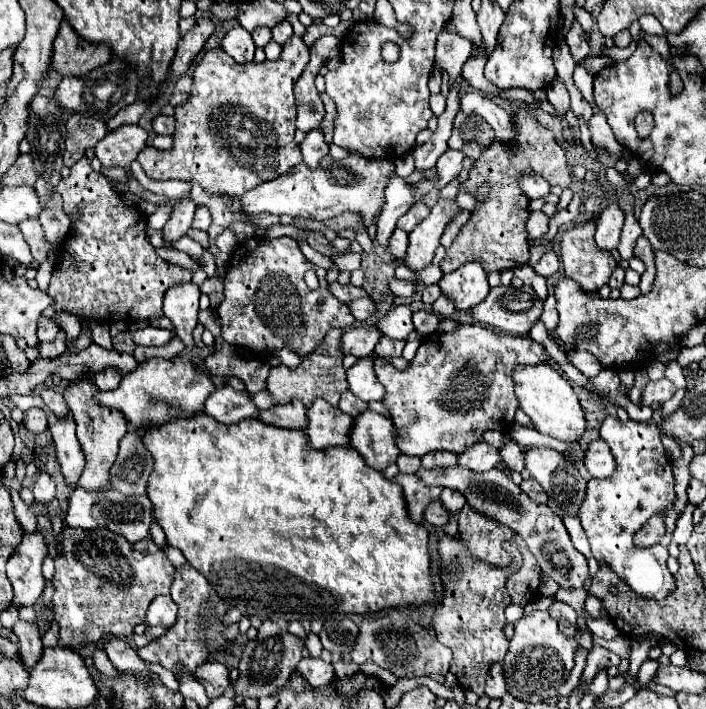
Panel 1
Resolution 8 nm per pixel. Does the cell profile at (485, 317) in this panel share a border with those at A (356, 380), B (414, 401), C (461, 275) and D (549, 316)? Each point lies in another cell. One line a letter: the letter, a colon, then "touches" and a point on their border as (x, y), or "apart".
A: apart
B: touches (499, 331)
C: touches (481, 302)
D: touches (542, 309)

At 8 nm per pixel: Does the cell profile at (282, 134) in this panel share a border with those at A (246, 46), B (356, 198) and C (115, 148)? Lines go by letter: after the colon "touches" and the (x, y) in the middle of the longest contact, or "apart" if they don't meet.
A: touches (233, 59)
B: touches (270, 179)
C: touches (139, 152)

